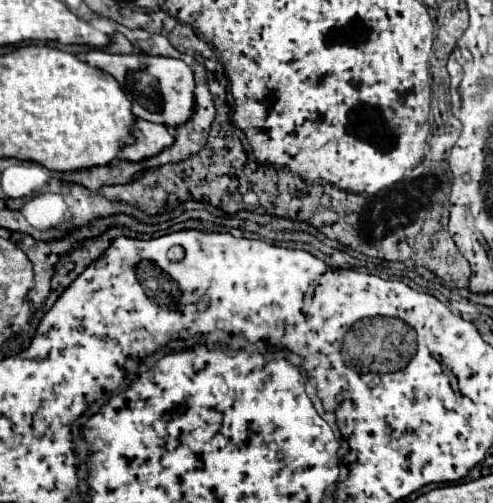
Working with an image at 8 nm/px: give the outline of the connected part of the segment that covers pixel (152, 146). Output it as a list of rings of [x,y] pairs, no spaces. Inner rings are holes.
[[[145,119],[133,121],[133,137],[135,143],[123,145],[121,149],[121,157],[129,161],[143,161],[147,157],[153,157],[173,143],[173,135],[165,125],[149,123]]]

